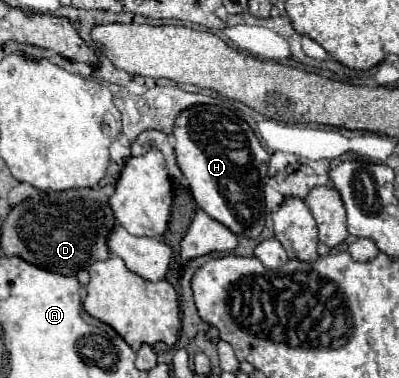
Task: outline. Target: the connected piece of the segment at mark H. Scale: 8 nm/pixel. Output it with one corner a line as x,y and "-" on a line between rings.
193,105
177,115
173,135
177,165
189,181
195,203
235,235
257,239
265,225
263,179
267,175
269,153
253,129
227,107

